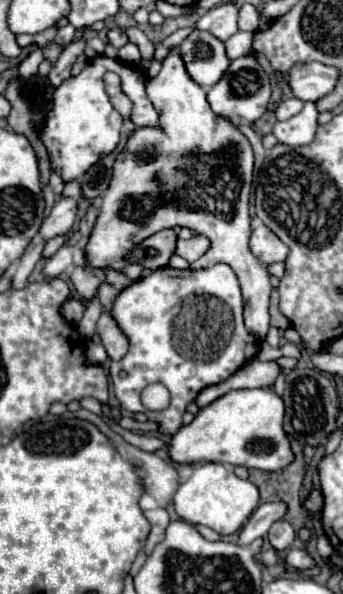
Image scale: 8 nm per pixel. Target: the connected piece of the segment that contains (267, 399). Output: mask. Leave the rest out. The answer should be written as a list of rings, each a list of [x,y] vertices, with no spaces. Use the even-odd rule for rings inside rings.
[[[239,389],[215,399],[203,407],[189,425],[183,425],[169,441],[169,459],[179,465],[195,463],[223,463],[243,465],[263,471],[283,469],[293,461],[289,437],[285,435],[283,423],[283,399],[271,389]]]

